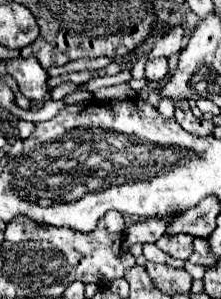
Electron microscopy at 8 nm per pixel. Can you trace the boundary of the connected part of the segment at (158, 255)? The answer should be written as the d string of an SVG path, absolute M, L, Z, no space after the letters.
M147 243L143 245L143 255L147 261L155 261L155 263L167 263L167 265L173 265L173 267L183 267L183 261L181 259L175 259L167 253L163 253L155 243Z

